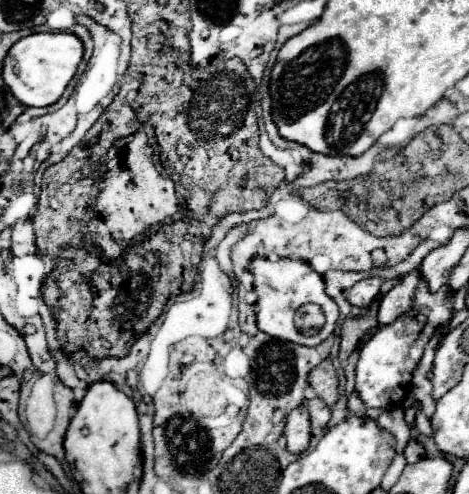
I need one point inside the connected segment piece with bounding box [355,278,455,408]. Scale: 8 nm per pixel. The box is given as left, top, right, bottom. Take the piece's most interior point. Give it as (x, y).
(385, 368)

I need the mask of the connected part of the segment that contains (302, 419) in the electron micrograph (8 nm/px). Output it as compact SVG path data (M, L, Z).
M297 406L287 416L287 424L283 430L287 438L287 450L289 452L303 452L309 446L311 440L311 422L309 422L309 410L305 406Z

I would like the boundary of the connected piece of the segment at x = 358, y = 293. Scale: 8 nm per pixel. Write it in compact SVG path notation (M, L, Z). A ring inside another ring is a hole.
M379 276L365 278L365 280L361 280L349 288L347 300L357 308L367 308L373 302L373 298L379 294L381 284L383 284L383 278L379 278Z

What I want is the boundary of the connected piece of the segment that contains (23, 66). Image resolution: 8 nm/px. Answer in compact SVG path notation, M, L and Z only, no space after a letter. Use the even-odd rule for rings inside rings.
M45 32L29 34L15 42L3 62L3 80L15 98L25 106L51 106L55 104L69 80L75 76L83 58L83 44L69 32Z

